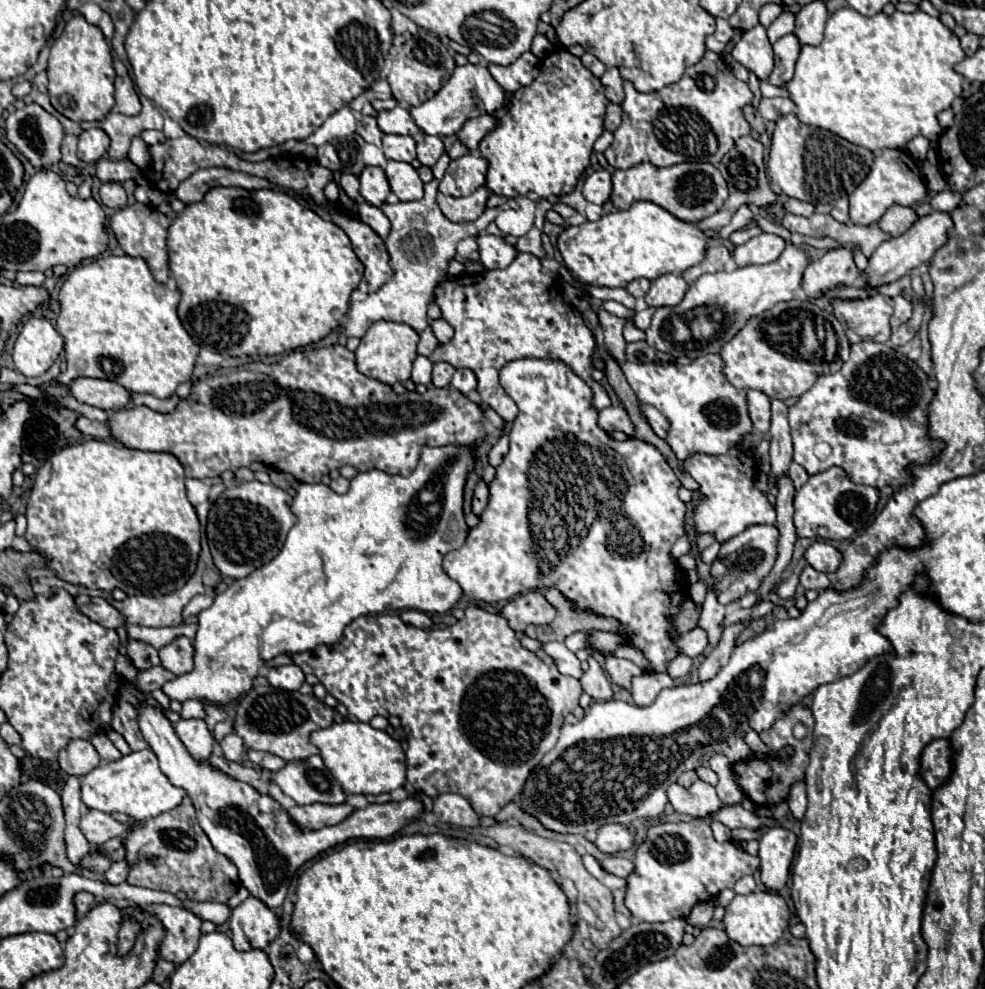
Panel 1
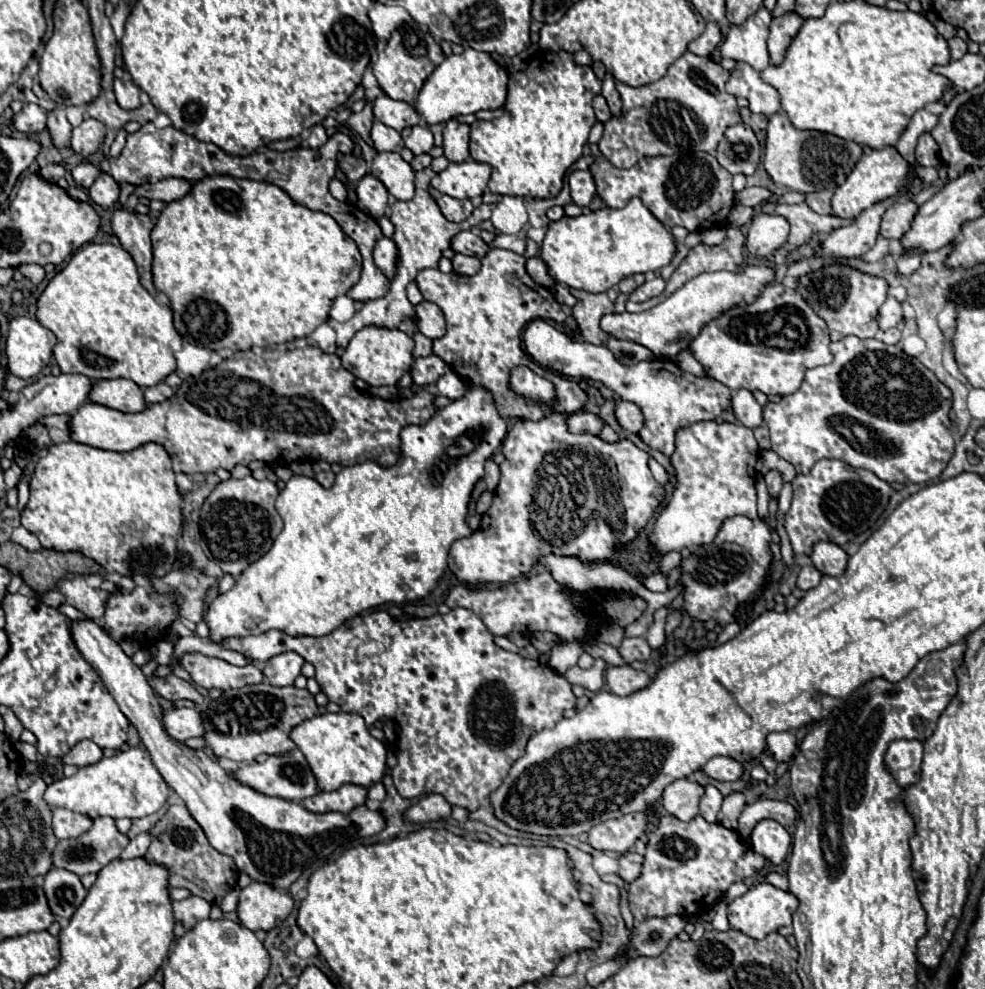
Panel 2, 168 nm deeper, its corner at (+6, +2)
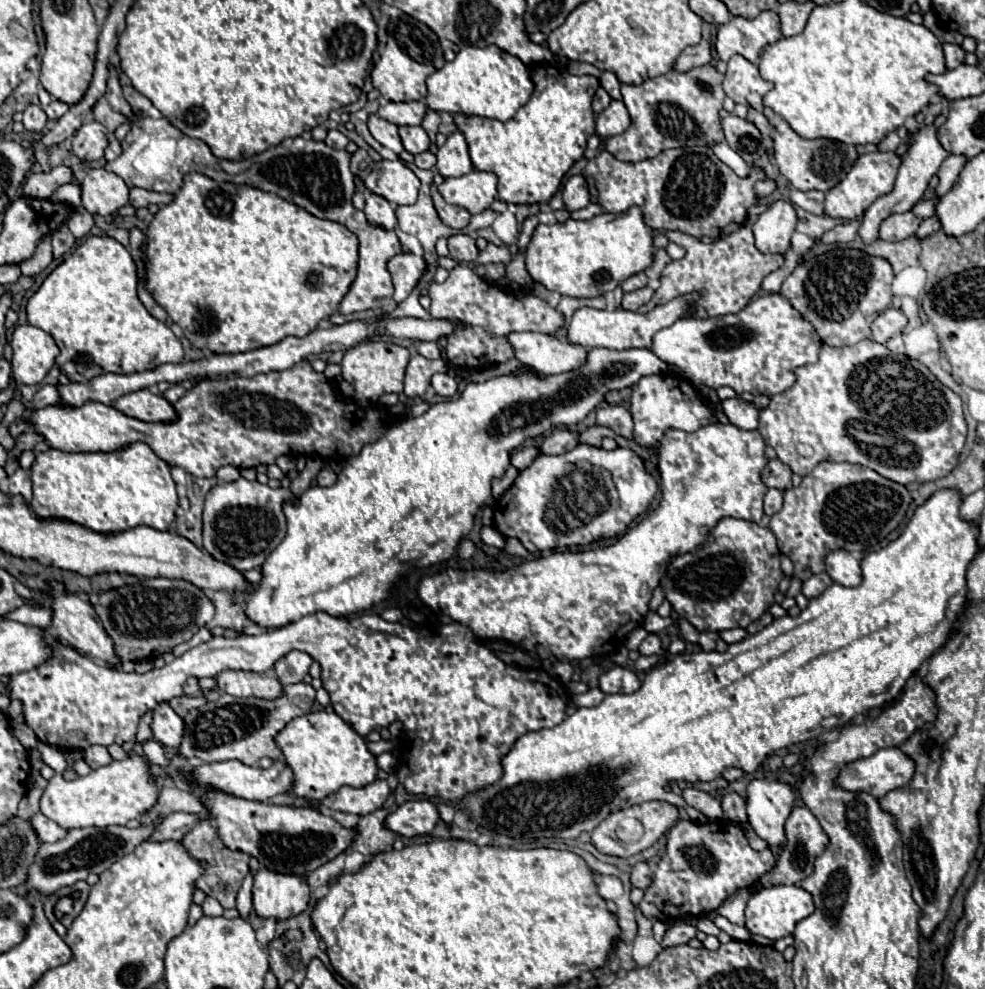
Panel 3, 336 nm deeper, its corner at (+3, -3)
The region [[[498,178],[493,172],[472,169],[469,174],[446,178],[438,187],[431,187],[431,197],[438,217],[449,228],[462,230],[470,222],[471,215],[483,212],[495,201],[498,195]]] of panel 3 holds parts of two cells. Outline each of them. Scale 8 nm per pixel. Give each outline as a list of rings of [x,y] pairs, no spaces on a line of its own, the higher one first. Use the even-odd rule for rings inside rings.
[[[472,169],[464,176],[444,179],[437,190],[449,204],[466,208],[470,215],[475,215],[495,201],[498,195],[497,183],[498,178],[493,172]]]
[[[435,186],[431,187],[431,197],[438,217],[446,226],[455,228],[455,230],[462,230],[468,225],[471,215],[466,208],[446,202]]]

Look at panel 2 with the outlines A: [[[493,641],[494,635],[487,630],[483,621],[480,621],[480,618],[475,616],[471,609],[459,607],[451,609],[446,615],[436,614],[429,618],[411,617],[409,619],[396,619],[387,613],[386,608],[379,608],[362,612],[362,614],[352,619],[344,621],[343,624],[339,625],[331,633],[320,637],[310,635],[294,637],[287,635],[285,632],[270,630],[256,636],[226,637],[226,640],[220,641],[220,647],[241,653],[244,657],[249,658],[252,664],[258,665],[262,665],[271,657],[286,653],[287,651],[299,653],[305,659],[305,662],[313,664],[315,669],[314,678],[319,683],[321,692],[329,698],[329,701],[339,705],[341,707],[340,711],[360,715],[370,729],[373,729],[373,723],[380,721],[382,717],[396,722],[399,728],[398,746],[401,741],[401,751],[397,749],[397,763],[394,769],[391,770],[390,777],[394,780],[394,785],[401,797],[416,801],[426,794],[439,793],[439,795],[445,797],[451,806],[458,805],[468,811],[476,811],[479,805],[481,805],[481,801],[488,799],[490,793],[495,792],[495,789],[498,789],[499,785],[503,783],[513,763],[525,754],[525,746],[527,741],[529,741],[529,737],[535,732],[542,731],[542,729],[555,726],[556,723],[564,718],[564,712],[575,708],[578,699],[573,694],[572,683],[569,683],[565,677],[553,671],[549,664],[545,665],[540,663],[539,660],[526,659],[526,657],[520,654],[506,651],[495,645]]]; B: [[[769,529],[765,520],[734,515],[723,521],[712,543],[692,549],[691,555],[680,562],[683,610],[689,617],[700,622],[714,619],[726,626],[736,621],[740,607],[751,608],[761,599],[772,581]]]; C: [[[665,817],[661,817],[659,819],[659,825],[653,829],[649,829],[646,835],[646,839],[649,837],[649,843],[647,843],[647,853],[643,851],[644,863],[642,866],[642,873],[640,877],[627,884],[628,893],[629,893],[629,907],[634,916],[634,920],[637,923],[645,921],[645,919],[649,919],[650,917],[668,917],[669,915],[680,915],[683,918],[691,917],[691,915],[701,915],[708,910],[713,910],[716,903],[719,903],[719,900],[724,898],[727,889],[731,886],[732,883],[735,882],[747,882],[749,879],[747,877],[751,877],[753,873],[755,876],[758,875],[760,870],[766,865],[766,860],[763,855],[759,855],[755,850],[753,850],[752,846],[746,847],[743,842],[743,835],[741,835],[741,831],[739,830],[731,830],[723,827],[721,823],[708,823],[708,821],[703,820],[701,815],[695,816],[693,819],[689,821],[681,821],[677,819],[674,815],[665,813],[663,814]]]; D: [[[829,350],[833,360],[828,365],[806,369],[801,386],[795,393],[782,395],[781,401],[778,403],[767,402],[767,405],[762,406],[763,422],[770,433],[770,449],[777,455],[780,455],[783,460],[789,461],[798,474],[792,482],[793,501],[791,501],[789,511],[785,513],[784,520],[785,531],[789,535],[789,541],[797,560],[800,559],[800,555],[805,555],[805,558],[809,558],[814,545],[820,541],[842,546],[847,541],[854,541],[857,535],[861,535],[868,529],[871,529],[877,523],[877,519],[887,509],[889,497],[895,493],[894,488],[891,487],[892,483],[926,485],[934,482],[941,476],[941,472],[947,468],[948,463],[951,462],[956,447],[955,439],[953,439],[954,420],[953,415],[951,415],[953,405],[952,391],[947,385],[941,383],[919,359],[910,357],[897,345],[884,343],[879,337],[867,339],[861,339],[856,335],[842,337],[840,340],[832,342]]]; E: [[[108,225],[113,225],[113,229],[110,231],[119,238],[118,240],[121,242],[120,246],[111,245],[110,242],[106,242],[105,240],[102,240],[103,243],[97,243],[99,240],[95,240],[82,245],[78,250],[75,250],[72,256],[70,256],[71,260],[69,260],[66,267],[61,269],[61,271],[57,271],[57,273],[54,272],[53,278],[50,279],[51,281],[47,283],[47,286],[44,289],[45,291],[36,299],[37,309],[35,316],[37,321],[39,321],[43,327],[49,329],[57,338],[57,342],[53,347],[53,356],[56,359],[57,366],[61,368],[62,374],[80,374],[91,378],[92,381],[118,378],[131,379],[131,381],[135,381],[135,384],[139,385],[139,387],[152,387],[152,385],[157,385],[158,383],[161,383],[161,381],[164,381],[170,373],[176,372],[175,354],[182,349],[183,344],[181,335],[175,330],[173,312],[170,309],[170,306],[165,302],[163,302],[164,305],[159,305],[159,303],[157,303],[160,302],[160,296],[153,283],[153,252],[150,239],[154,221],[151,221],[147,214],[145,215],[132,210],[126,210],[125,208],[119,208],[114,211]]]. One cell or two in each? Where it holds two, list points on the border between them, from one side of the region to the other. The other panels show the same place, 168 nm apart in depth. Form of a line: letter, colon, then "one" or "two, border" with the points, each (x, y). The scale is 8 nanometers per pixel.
A: one
B: one
C: one
D: two, border (798, 474), (806, 473), (821, 458), (830, 457), (871, 470), (890, 484)
E: two, border (119, 246), (131, 257), (135, 264), (140, 284), (158, 299)

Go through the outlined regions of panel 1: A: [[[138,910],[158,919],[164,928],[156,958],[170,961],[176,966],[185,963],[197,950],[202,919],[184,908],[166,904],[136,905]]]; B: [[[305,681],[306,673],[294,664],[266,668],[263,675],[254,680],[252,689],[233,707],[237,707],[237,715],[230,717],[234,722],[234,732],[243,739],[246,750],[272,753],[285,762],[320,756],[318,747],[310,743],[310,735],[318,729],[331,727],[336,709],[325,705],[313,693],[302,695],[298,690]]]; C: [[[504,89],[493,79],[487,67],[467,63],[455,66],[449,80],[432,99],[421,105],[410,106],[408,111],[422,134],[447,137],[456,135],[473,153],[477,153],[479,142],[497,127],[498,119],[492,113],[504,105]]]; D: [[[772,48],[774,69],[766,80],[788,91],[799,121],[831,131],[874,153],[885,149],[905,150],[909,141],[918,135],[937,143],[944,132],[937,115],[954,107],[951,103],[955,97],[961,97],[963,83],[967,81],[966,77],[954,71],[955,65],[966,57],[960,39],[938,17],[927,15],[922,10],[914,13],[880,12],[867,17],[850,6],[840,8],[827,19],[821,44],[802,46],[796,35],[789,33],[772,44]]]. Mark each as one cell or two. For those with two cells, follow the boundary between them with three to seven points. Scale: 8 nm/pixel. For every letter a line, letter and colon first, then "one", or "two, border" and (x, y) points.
A: one
B: two, border (263, 675), (271, 685), (277, 688), (297, 691)
C: two, border (491, 114), (485, 112), (471, 117), (456, 134)
D: two, border (801, 45), (794, 64), (793, 76), (784, 86)

